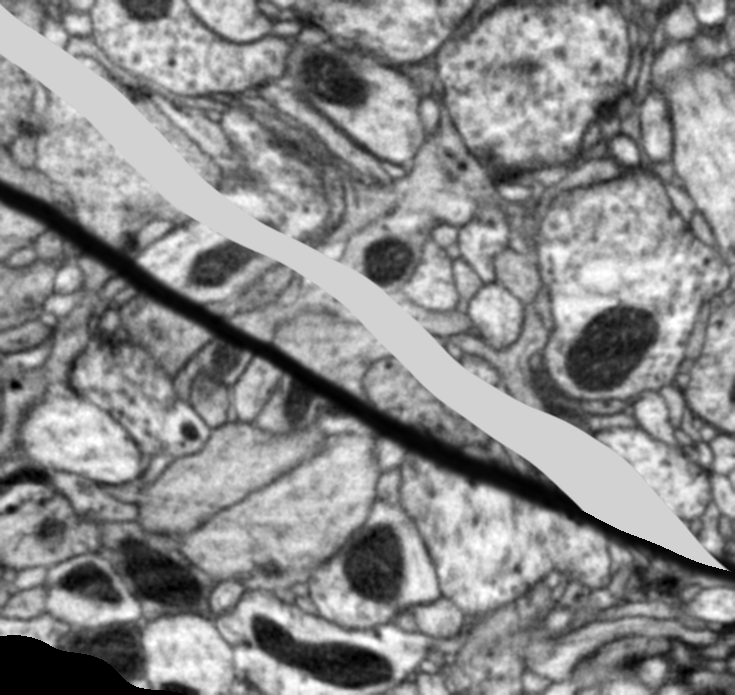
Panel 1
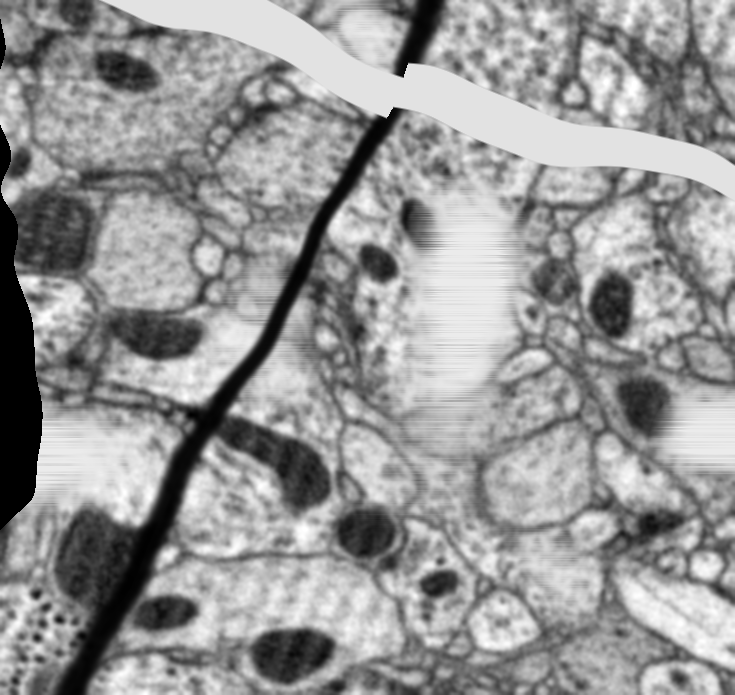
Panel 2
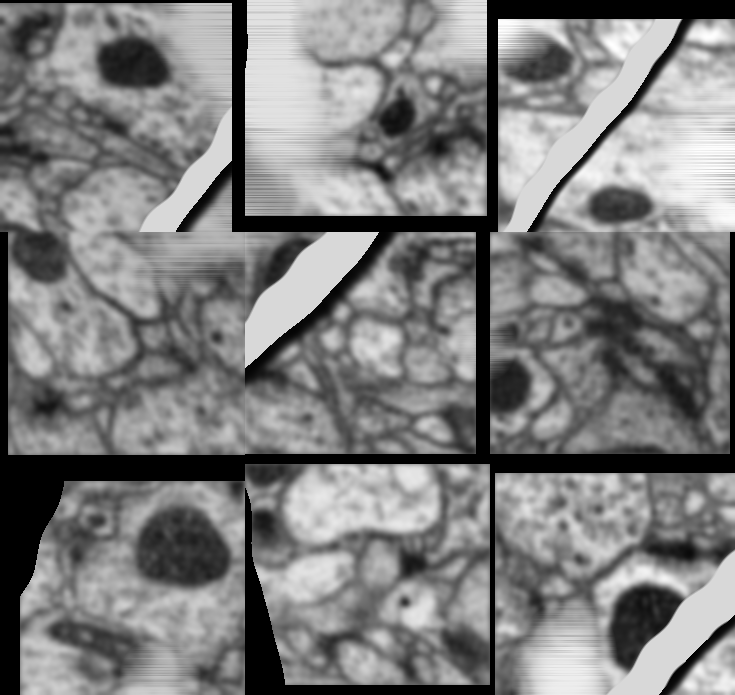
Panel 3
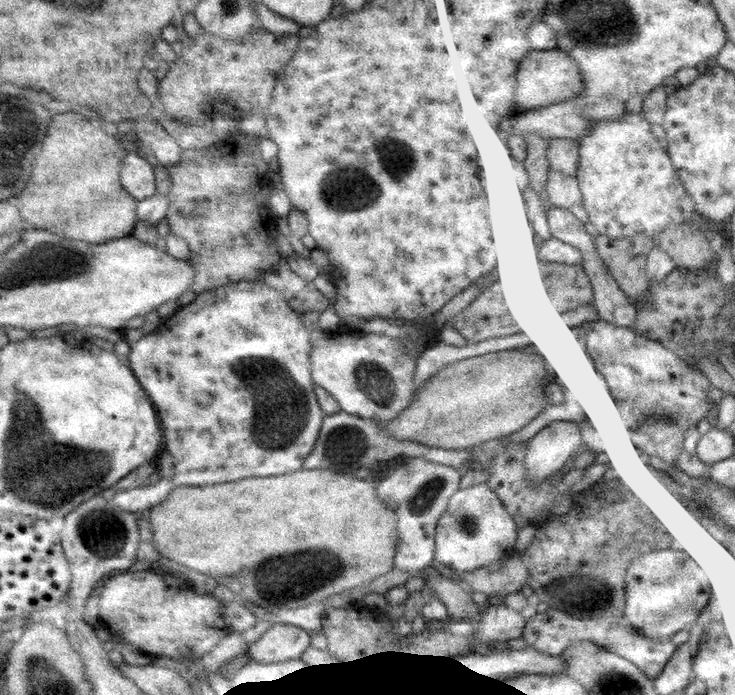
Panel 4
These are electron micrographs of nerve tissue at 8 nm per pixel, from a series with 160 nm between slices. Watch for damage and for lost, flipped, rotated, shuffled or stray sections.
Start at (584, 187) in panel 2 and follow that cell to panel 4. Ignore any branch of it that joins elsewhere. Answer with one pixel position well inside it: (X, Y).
(549, 79)

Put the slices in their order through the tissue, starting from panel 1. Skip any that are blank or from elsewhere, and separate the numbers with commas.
1, 3, 4, 2

